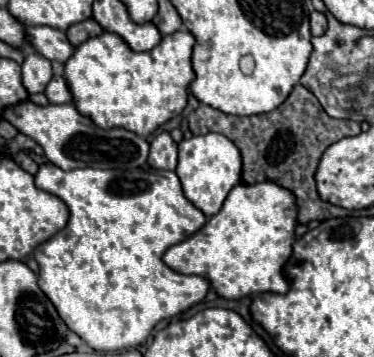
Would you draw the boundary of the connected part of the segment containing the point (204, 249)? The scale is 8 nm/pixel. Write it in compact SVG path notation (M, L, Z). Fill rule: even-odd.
M263 181L255 185L239 183L229 191L221 211L209 217L205 227L199 229L195 235L191 235L187 241L169 247L163 255L163 261L177 273L199 275L209 279L215 291L225 299L241 299L251 293L265 293L265 291L287 293L291 283L283 275L283 265L293 255L295 227L297 227L297 203L295 195L289 189L277 185L275 181Z

